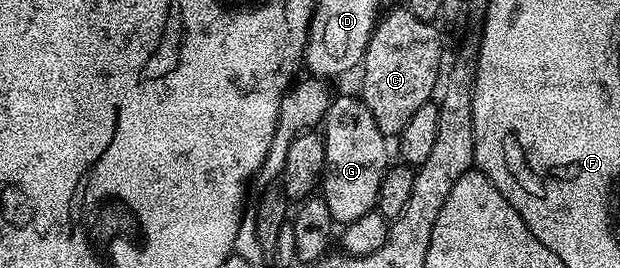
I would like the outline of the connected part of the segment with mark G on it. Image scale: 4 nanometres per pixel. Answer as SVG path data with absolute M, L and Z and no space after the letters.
M353 95L353 97L339 97L334 96L330 103L330 109L325 115L323 122L323 140L325 142L325 172L321 174L321 184L319 186L319 196L321 196L327 203L327 211L331 211L334 222L338 226L344 227L351 224L353 220L357 220L367 215L369 212L376 210L377 200L379 199L379 183L383 183L383 175L389 170L391 164L391 158L389 158L389 149L391 153L391 145L387 142L386 134L379 131L379 123L375 123L375 115L371 115L371 111L365 106L364 101L361 100L360 96Z

